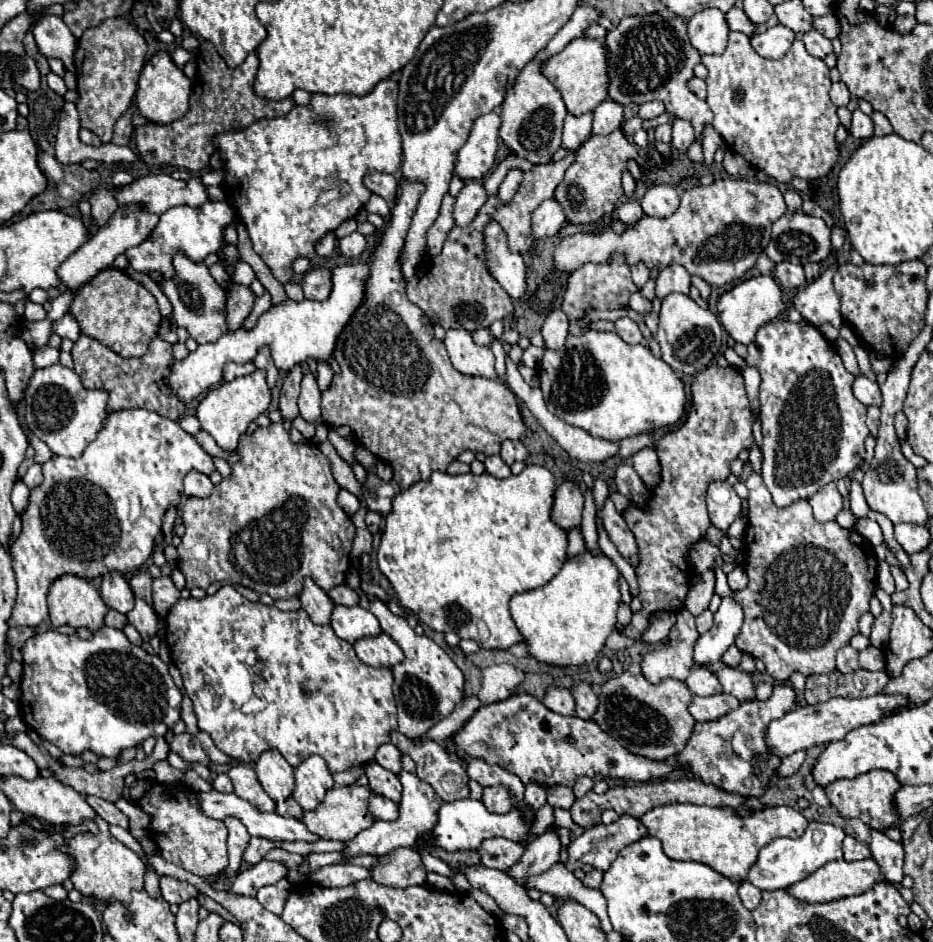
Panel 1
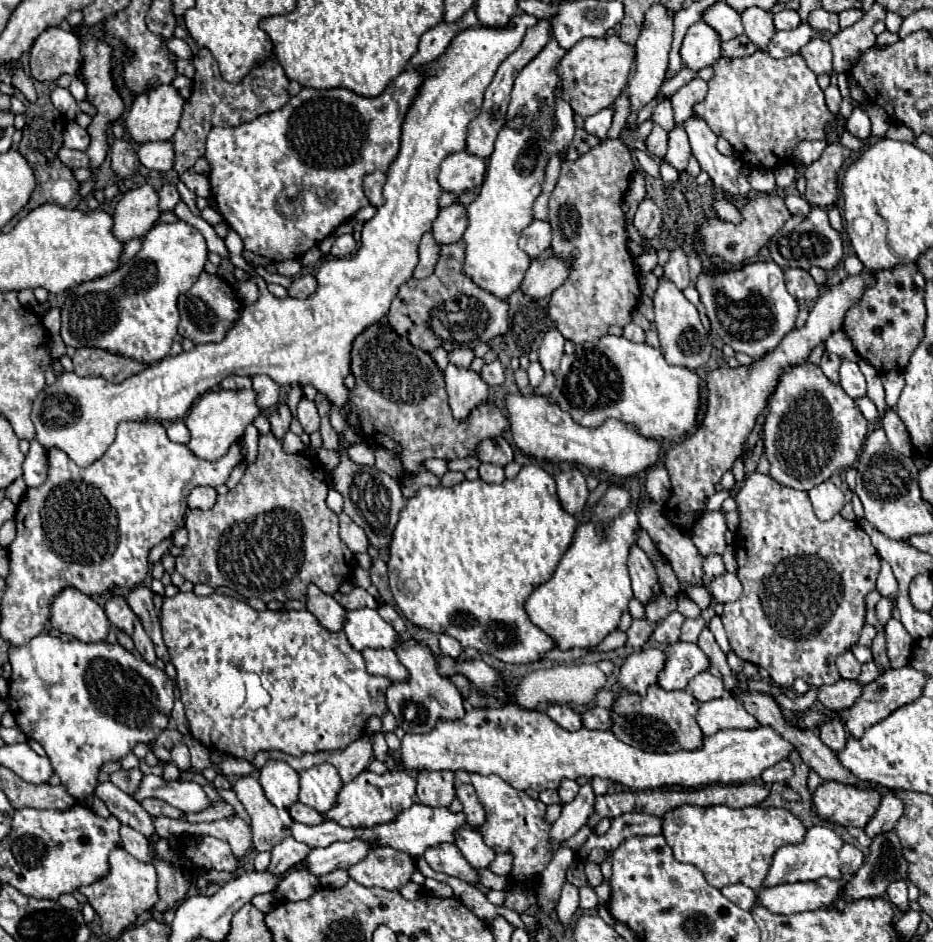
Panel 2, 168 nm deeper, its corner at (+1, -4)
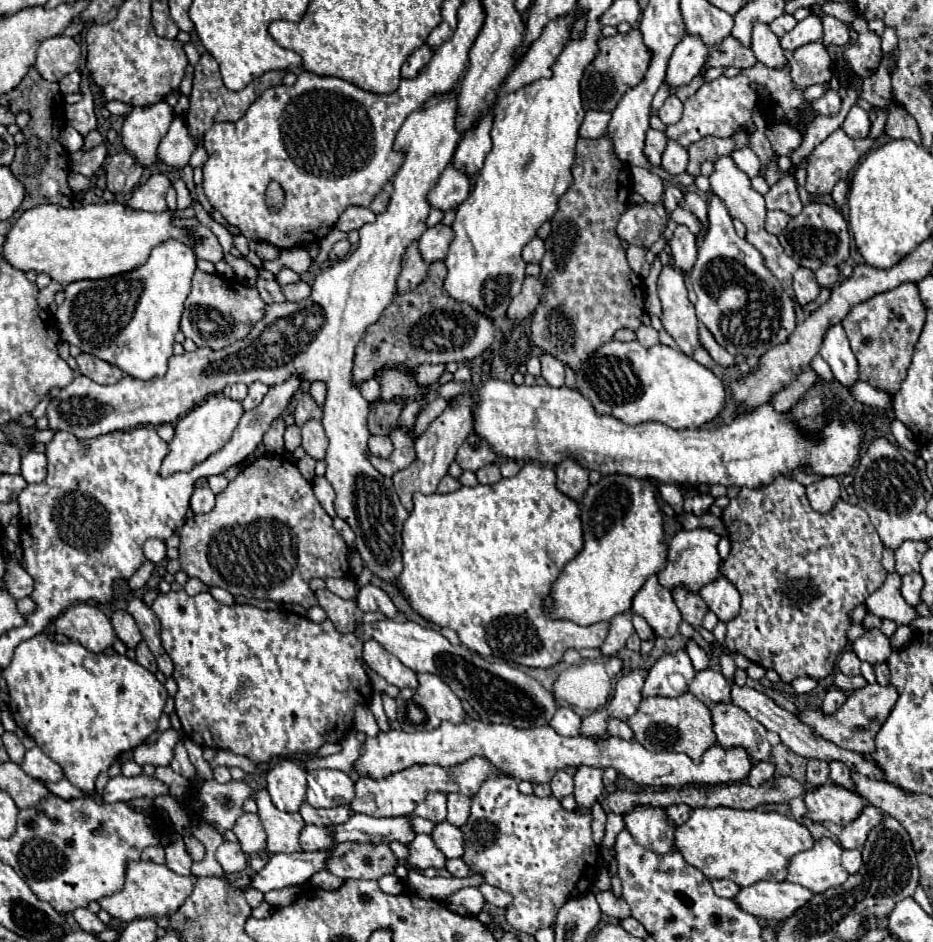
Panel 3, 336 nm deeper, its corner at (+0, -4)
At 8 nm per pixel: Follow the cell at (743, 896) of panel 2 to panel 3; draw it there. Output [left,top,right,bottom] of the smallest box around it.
[711,880,739,898]

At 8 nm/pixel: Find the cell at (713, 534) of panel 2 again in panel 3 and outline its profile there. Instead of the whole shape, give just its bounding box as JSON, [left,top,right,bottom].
[657,528,719,592]

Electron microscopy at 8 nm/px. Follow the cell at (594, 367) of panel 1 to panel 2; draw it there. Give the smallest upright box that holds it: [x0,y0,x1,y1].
[550,336,700,440]

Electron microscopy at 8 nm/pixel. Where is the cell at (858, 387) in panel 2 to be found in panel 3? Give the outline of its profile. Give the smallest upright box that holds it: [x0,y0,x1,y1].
[819,324,857,386]

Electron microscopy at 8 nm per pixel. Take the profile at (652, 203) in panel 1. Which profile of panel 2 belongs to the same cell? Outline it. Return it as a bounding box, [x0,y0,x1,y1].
[634,200,662,238]

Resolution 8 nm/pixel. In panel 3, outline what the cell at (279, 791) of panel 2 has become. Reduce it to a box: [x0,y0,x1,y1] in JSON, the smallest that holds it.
[267,762,305,812]

